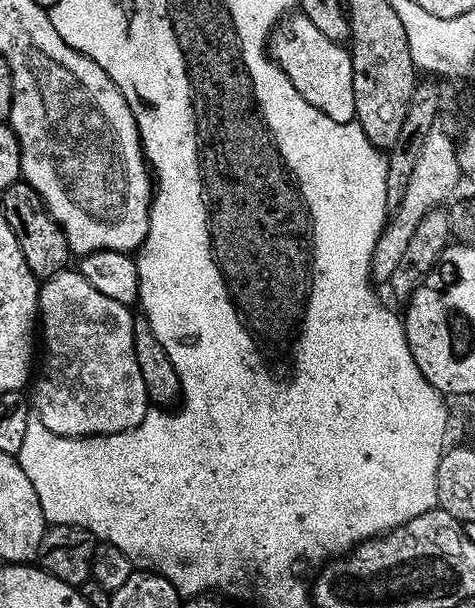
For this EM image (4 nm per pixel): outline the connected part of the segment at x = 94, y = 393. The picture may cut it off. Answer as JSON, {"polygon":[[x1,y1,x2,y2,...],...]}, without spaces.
{"polygon":[[69,269,53,277,50,281,45,282,39,288,39,314,41,328,42,325,44,327,44,347,46,353,44,355,44,363,40,377,38,379,37,376,32,387,32,390,34,389,34,397,32,393,32,403,38,420,44,423,53,434,74,440,84,437,107,437,110,434,127,433,128,430,134,430,136,427,142,425,148,413,151,412,152,406,150,404,150,396,147,393,147,384,144,383,140,363,137,362,136,358,135,316,131,308,100,293,79,270]]}

